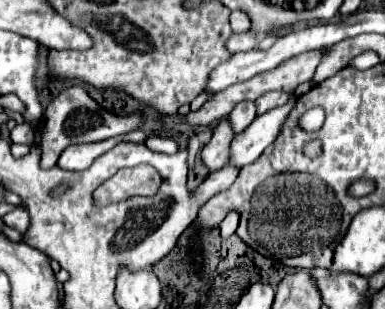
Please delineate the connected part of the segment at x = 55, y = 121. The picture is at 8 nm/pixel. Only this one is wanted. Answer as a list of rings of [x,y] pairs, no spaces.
[[[75,85],[65,91],[61,91],[53,103],[45,111],[45,125],[43,125],[43,141],[41,141],[41,169],[51,169],[57,165],[59,155],[69,147],[69,145],[79,145],[79,143],[93,143],[93,141],[103,141],[109,137],[117,137],[129,131],[139,129],[143,123],[141,115],[127,115],[127,117],[117,117],[105,109],[101,109],[83,87]]]

